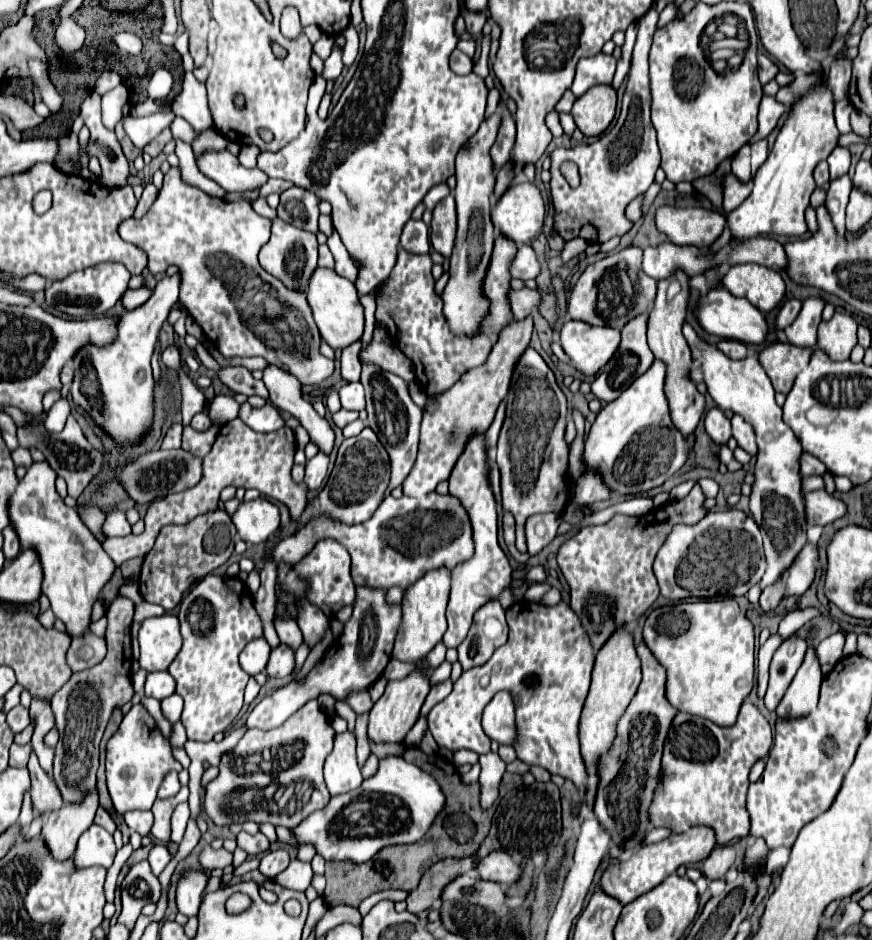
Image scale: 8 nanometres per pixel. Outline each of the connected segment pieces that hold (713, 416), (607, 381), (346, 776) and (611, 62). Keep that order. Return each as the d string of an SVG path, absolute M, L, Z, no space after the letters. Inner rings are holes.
M710 408L710 410L706 412L704 426L706 426L708 436L710 436L716 444L726 444L728 438L732 436L732 434L730 434L730 420L726 418L724 410L720 410L720 408Z
M648 312L638 314L636 318L626 322L624 328L620 330L620 346L618 346L616 354L610 358L610 362L600 370L596 380L590 384L590 388L598 400L602 400L602 402L616 400L638 376L642 376L648 370L648 366L652 366L654 356L646 344L646 320L648 320Z
M350 732L338 734L334 750L324 764L324 780L330 794L344 794L356 790L362 782L360 768L356 764L356 736Z
M610 40L604 44L602 52L590 58L582 58L576 66L576 78L572 84L572 92L574 96L582 96L586 90L590 90L596 84L612 84L612 76L616 72L616 58L614 56L606 56L612 54L616 48L616 44Z

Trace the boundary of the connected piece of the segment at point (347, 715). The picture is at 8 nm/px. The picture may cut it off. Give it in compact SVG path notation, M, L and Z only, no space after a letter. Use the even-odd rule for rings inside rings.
M336 700L335 712L340 717L347 721L347 729L354 732L354 718L356 718L356 713L342 700Z

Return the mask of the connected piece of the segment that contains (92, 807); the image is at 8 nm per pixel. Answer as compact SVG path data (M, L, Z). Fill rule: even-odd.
M90 790L80 802L64 802L64 806L52 812L42 828L42 838L56 858L70 858L76 850L76 842L94 820L98 808L98 790Z

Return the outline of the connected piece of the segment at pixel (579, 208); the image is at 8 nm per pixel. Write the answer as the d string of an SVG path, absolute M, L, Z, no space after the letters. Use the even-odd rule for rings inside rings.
M646 14L644 18L640 18L638 22L638 40L634 46L634 54L632 54L632 66L630 66L630 74L628 74L628 84L626 84L626 92L624 92L624 102L622 102L622 112L620 118L616 122L616 126L608 132L606 138L602 138L600 142L592 142L592 144L578 144L574 148L556 148L550 154L552 166L550 166L550 196L552 196L552 206L554 206L554 230L562 240L572 240L572 238L584 238L590 244L604 244L614 236L624 236L634 224L626 218L626 206L638 196L644 194L650 184L654 182L654 174L660 166L660 152L658 152L658 144L656 144L656 130L650 122L650 82L648 82L648 52L652 46L652 36L656 32L656 22L658 22L658 14ZM572 160L578 164L580 168L580 186L578 188L570 188L568 182L564 180L564 176L560 174L560 164Z

